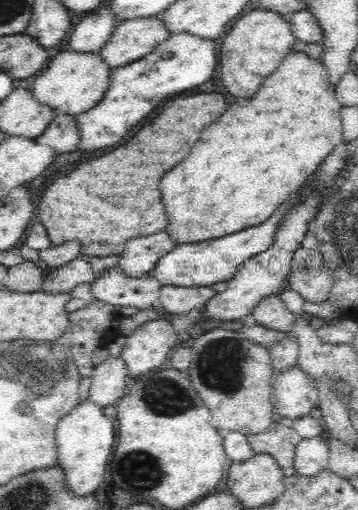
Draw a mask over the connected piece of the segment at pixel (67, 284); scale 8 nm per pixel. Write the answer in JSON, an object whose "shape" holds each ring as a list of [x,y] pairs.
{"shape":[[[78,258],[59,268],[47,269],[41,289],[50,294],[70,294],[78,284],[93,283],[97,278],[92,265]]]}

